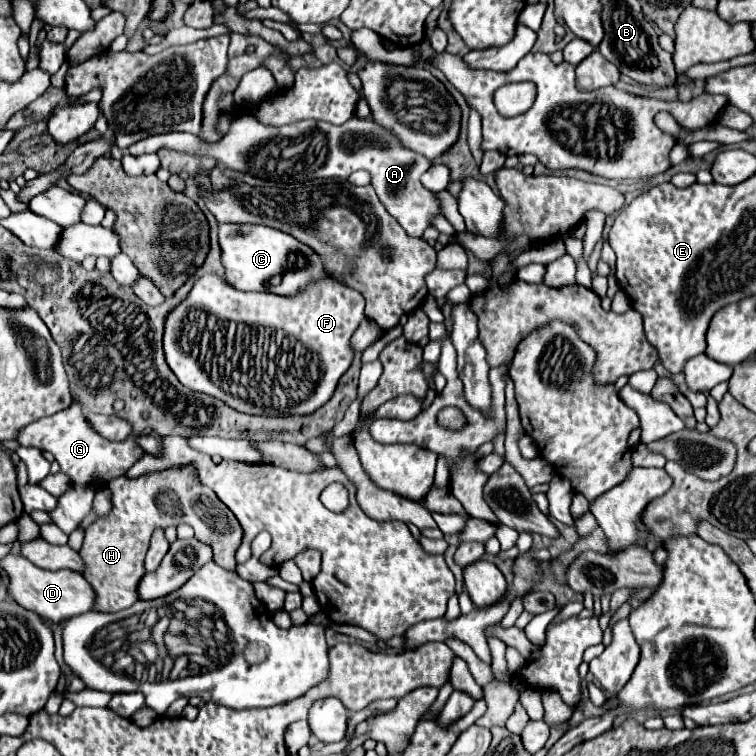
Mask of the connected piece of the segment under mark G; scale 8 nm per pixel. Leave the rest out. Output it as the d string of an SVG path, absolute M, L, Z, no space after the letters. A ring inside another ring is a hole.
M71 404L67 410L61 410L49 418L37 420L35 424L27 424L27 428L23 428L23 432L19 432L15 440L21 446L35 446L39 450L51 452L59 462L61 472L67 474L75 484L87 484L89 476L95 470L101 472L105 482L109 482L117 476L123 476L143 456L143 448L131 438L123 442L111 442L107 438L101 438L97 432L93 432L79 404Z

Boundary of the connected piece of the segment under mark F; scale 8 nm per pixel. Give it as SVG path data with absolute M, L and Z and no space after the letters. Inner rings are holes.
M205 274L205 276L201 276L197 282L195 282L195 286L193 286L193 290L189 292L189 296L167 316L167 324L165 324L165 336L163 336L163 348L165 348L165 358L167 358L167 364L169 364L169 368L175 372L175 376L179 378L179 382L183 384L183 386L187 386L189 390L195 390L195 392L203 392L203 394L211 394L213 398L219 398L219 400L223 400L223 402L227 402L231 408L235 408L237 412L243 412L243 414L253 414L253 416L307 416L311 410L315 410L315 408L319 408L319 406L323 406L333 394L335 394L335 388L337 388L337 382L339 382L339 378L343 376L343 372L347 372L347 368L351 366L351 362L353 362L353 356L355 356L355 350L353 350L353 346L351 346L351 336L355 334L355 330L359 328L359 324L365 320L365 314L363 314L363 308L365 308L365 300L363 300L363 296L361 296L361 292L355 292L353 288L347 288L347 286L343 286L343 284L337 284L337 282L333 282L333 280L321 280L319 284L311 284L311 286L307 286L303 292L299 292L295 298L283 298L283 296L275 296L275 294L267 294L267 292L257 292L257 294L247 294L247 292L241 292L241 290L235 290L233 286L229 286L223 278L219 278L219 276L215 276L215 274ZM191 308L205 308L203 312L215 312L215 316L219 316L219 318L215 318L215 316L205 316L205 318L195 318L195 316L191 316L189 318L189 322L185 322L185 328L183 328L183 320L187 320L187 312L191 312ZM201 342L211 342L211 346L209 346L209 350L201 350ZM251 382L253 382L253 402L251 400L243 400L245 396L249 396L249 388L251 388Z

